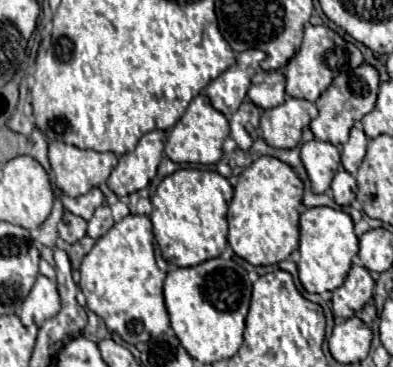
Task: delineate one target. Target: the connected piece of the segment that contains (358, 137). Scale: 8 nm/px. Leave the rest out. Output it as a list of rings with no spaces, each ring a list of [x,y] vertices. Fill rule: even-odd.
[[[354,126],[348,142],[342,146],[342,166],[352,176],[356,176],[356,170],[366,156],[366,146],[368,146],[368,136],[364,134],[364,130],[360,126]]]

